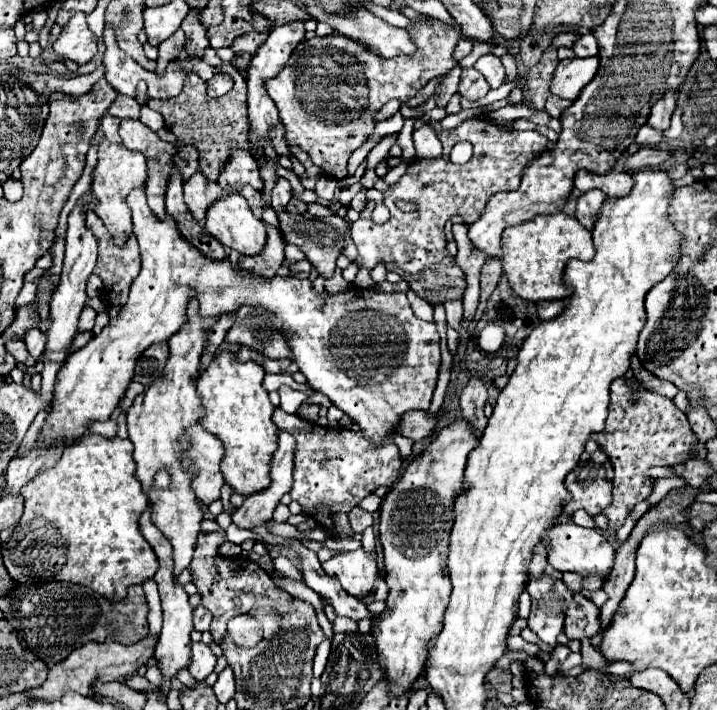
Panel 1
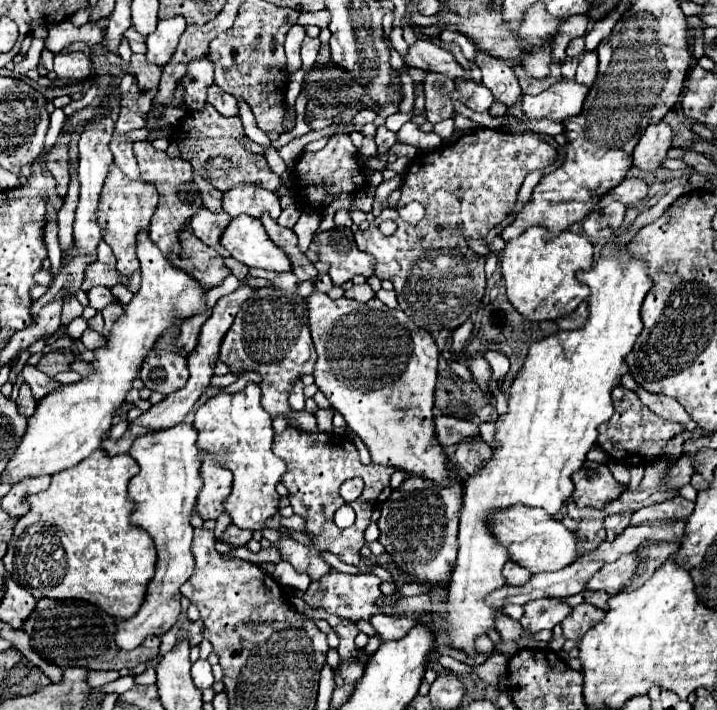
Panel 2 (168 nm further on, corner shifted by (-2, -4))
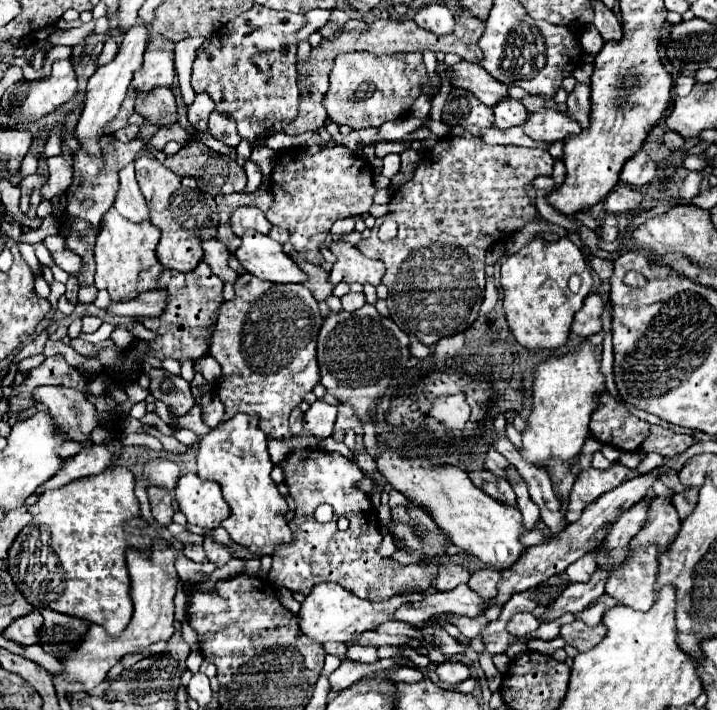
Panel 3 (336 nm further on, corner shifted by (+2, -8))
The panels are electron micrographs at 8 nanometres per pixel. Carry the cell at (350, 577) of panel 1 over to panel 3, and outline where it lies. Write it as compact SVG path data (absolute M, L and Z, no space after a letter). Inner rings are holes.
M319 583L319 585L315 585L311 589L311 593L301 603L299 627L309 639L313 639L317 643L325 643L325 641L341 641L341 643L345 643L349 639L355 639L363 631L373 631L381 623L393 621L395 611L405 601L407 601L407 597L395 595L391 599L375 603L375 601L369 601L369 599L359 599L355 593L347 591L345 587L341 587L337 583Z

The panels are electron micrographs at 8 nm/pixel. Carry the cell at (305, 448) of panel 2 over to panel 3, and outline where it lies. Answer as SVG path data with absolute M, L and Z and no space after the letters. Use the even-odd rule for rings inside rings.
M295 449L285 457L285 461L279 463L279 467L283 469L285 485L295 501L295 517L289 521L293 543L283 543L273 553L273 567L269 571L269 581L273 585L307 595L317 583L335 581L349 587L361 599L389 599L401 591L423 591L431 587L431 581L437 577L435 561L421 565L399 565L393 559L383 559L375 553L383 537L379 533L369 495L355 487L365 477L357 463L341 453ZM321 503L329 503L333 507L333 521L317 523L313 519L313 511ZM339 515L349 519L351 525L347 531L337 529Z

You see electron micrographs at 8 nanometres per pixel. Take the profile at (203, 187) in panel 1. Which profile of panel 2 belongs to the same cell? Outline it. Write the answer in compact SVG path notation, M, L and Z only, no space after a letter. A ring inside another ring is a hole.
M201 209L197 211L197 215L191 219L191 231L195 237L199 237L205 245L213 247L221 257L229 257L229 251L225 251L225 247L221 247L219 239L221 239L221 231L225 231L225 227L231 223L227 213L211 213L209 209Z

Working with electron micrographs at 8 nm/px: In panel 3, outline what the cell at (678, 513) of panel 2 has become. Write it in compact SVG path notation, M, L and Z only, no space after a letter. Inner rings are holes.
M691 489L691 491L687 491L687 493L679 493L677 499L673 501L673 507L677 509L677 513L679 513L681 519L685 519L685 517L695 509L697 493L699 493L699 489Z

